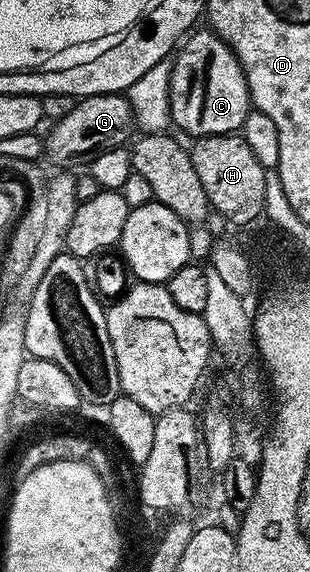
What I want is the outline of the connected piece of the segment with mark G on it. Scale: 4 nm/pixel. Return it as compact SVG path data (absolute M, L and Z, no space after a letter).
M123 93L82 98L75 103L72 111L51 123L52 131L48 138L46 134L43 139L44 154L56 162L72 162L83 154L95 156L101 150L124 146L133 137L132 126L134 130L133 106Z

